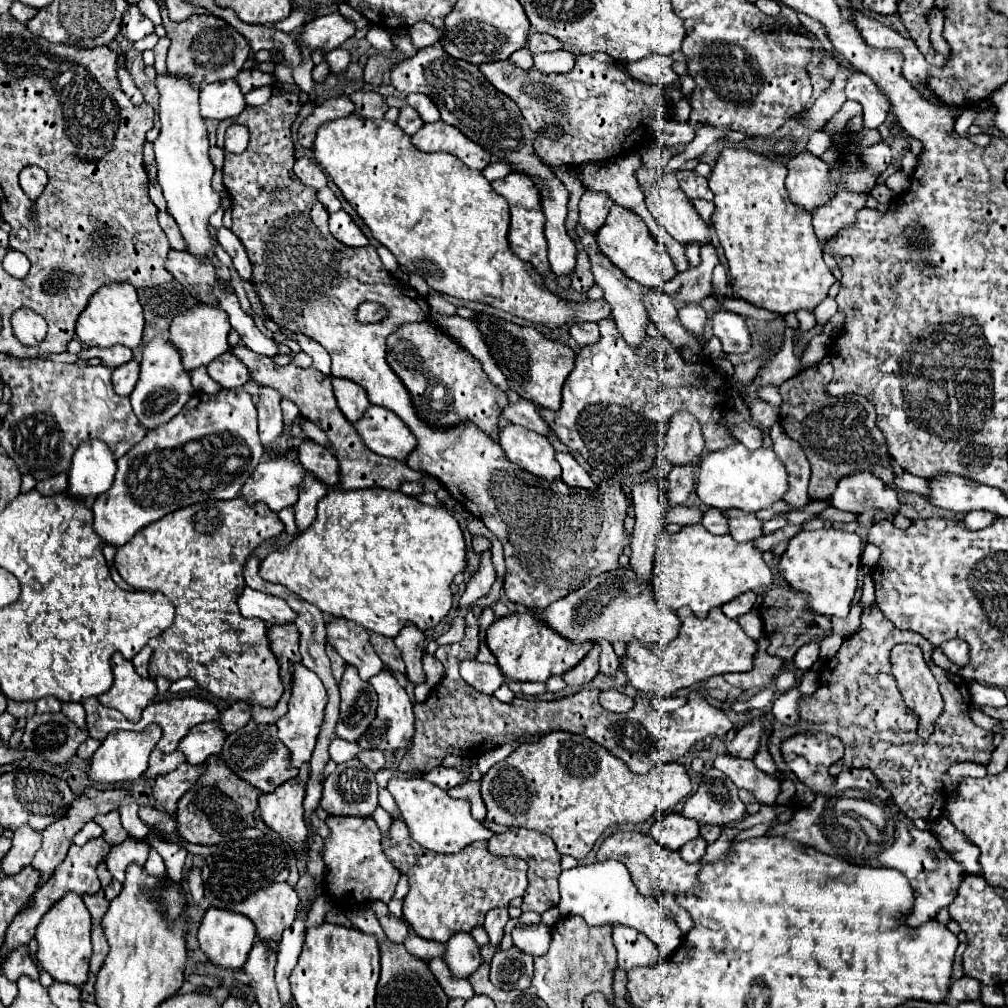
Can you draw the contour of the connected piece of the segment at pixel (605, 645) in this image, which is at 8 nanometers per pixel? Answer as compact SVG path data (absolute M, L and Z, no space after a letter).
M597 642L597 644L601 646L601 672L613 676L615 670L619 668L619 660L613 650L613 644L609 644L609 642Z

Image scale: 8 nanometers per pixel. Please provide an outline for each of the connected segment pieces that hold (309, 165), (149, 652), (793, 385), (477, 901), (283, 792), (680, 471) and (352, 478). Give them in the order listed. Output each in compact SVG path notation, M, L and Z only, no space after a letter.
M305 156L295 162L293 172L297 174L297 178L299 178L305 186L311 186L311 188L315 188L315 190L321 190L321 188L327 186L327 174L325 174L313 160L309 160L309 158L305 158Z
M145 646L135 658L133 658L133 664L135 664L135 670L143 676L143 678L147 678L149 674L149 660L151 660L151 656L153 656L153 648L151 646Z
M823 360L813 368L803 368L797 376L779 386L779 394L783 396L779 422L783 424L785 432L805 448L811 464L809 498L829 500L837 480L843 478L843 474L857 474L863 470L869 470L883 482L893 484L895 474L887 444L881 430L875 426L875 406L861 396L833 398L825 392L827 382L829 362Z
M395 818L389 828L389 838L383 838L383 850L395 864L395 868L409 878L409 892L403 900L403 918L411 924L411 928L427 940L447 942L455 932L471 932L473 926L481 926L485 914L491 908L507 906L513 898L523 896L527 888L527 864L517 856L493 856L489 854L487 840L473 842L459 854L433 854L425 850L421 844L411 840L411 834L405 826L403 818Z
M309 764L299 768L299 774L269 794L259 796L263 822L273 828L291 848L307 848L309 830L303 822L305 784L309 780Z
M701 458L695 464L685 464L685 466L673 466L671 468L669 480L667 480L667 494L665 494L667 506L683 504L689 498L689 494L695 488L695 478L697 478L699 466L701 466Z
M237 344L233 346L233 354L247 366L249 374L253 380L257 380L263 386L275 388L283 398L289 398L291 402L297 404L299 412L303 418L311 420L317 424L329 438L331 448L335 450L335 458L339 462L339 488L341 490L359 490L359 488L393 488L399 490L403 482L421 482L423 476L421 472L411 470L405 462L397 462L379 454L373 454L359 438L357 430L353 424L341 414L337 400L333 398L333 388L331 388L331 378L323 376L315 368L297 368L297 366L275 366L269 358L255 354L253 350Z

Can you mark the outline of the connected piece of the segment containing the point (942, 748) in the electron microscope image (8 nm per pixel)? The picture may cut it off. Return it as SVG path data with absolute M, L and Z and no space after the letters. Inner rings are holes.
M863 608L861 628L843 642L839 652L827 662L827 674L819 674L819 688L811 696L801 698L801 722L795 728L785 728L781 724L773 724L773 732L769 736L767 748L783 772L785 760L781 756L781 742L795 732L829 732L837 736L845 746L845 756L831 766L831 774L837 776L843 770L851 768L869 768L875 778L885 786L891 794L893 802L901 808L901 812L911 818L923 818L933 822L941 816L945 808L945 792L943 792L943 774L953 762L971 760L987 764L991 758L993 732L979 728L969 716L969 690L967 682L959 674L951 674L941 670L931 660L931 644L913 632L903 632L889 622L879 608ZM911 642L919 646L925 654L925 660L939 682L939 690L945 700L945 712L935 722L933 734L923 740L917 734L917 714L905 706L901 700L897 682L891 674L889 654L895 644Z

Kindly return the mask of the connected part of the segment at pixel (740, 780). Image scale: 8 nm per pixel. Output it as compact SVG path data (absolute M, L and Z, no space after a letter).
M723 752L717 754L713 766L717 766L725 776L729 776L737 788L747 788L749 792L753 792L759 804L775 804L779 794L779 780L769 778L769 774L761 774L761 770L753 766L753 760L733 758L731 754Z

